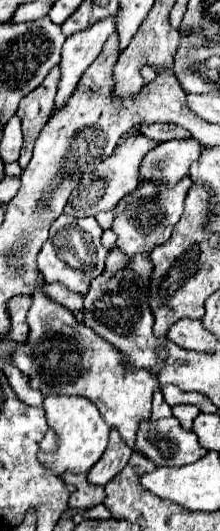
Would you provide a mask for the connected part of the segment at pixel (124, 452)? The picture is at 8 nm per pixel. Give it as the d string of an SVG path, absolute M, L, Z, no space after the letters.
M112 429L110 431L110 443L108 443L104 455L88 471L88 481L92 485L106 485L116 473L120 473L126 467L130 455L132 455L132 449L122 441L120 433L116 429Z

